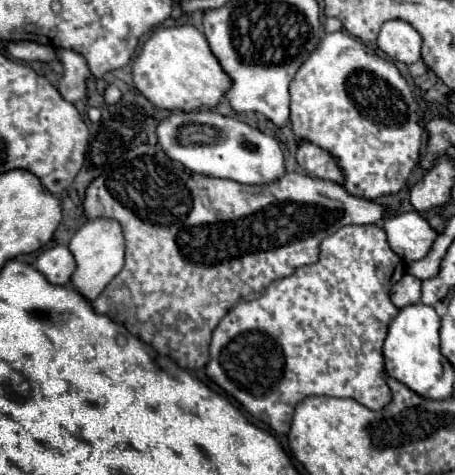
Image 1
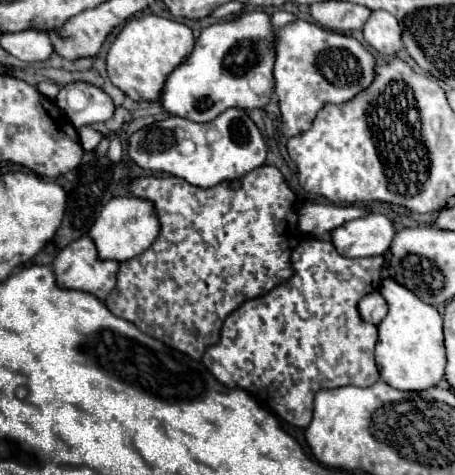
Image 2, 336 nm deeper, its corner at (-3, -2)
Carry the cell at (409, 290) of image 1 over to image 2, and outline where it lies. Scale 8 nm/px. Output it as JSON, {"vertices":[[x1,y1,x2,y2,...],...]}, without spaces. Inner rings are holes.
{"vertices":[[372,291,372,293,368,293,368,297,364,297,360,301,358,311,360,311,362,319,378,325,388,313,388,303,384,301,384,297,378,291]]}

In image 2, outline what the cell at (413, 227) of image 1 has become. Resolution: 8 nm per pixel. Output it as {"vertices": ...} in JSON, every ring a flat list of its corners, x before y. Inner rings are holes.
{"vertices":[[380,213,344,223,332,231,332,243,344,257,372,257,386,255,396,229,392,221]]}

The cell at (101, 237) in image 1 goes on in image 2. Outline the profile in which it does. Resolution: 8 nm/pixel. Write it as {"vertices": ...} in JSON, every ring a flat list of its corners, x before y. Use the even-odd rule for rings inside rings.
{"vertices":[[114,197,100,211,100,217,94,221,92,229,88,231,88,237,98,249,98,259,118,263,128,261,148,249,158,237,158,219,154,215,154,207,150,201,138,197]]}

